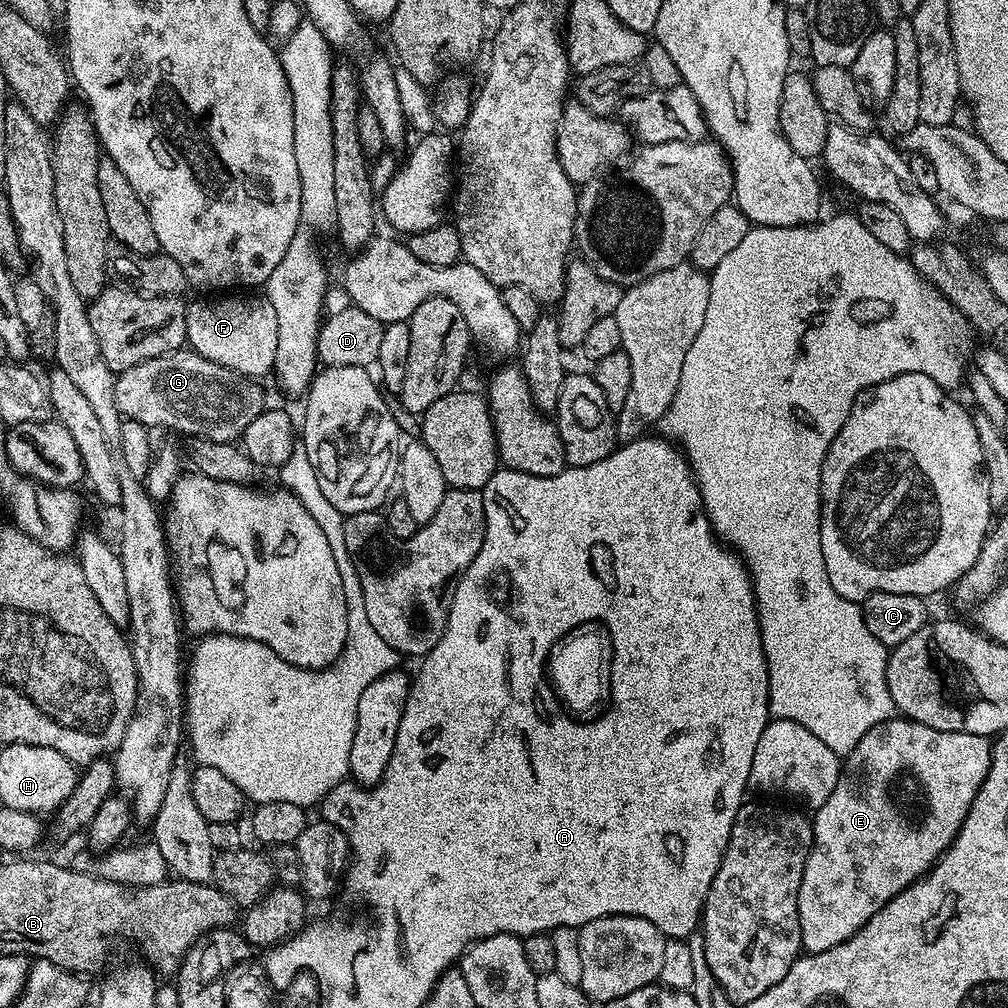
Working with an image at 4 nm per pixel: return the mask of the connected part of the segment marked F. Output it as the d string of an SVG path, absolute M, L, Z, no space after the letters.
M254 296L251 300L242 298L224 298L222 300L200 300L191 302L186 306L186 328L187 343L189 347L206 357L207 360L214 361L226 368L231 368L241 377L258 380L260 376L268 375L273 371L276 363L278 344L278 322L277 315L266 296Z

